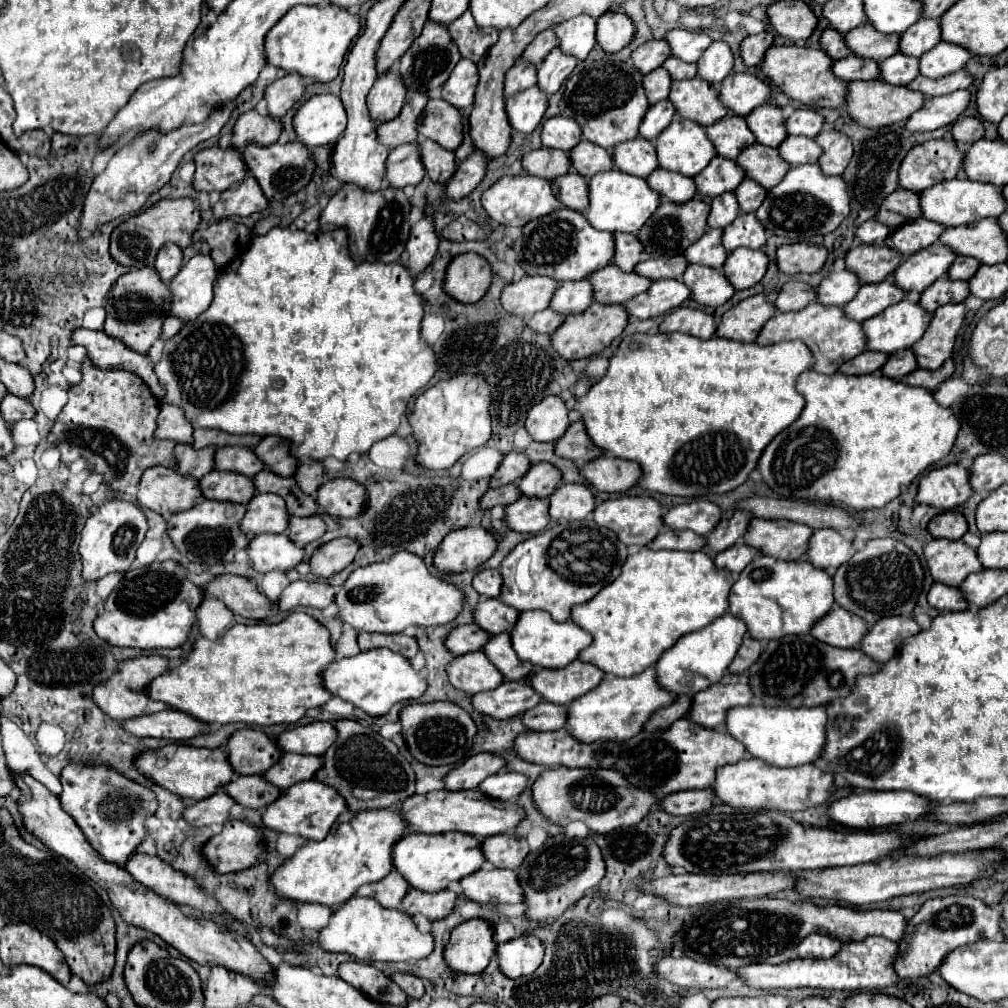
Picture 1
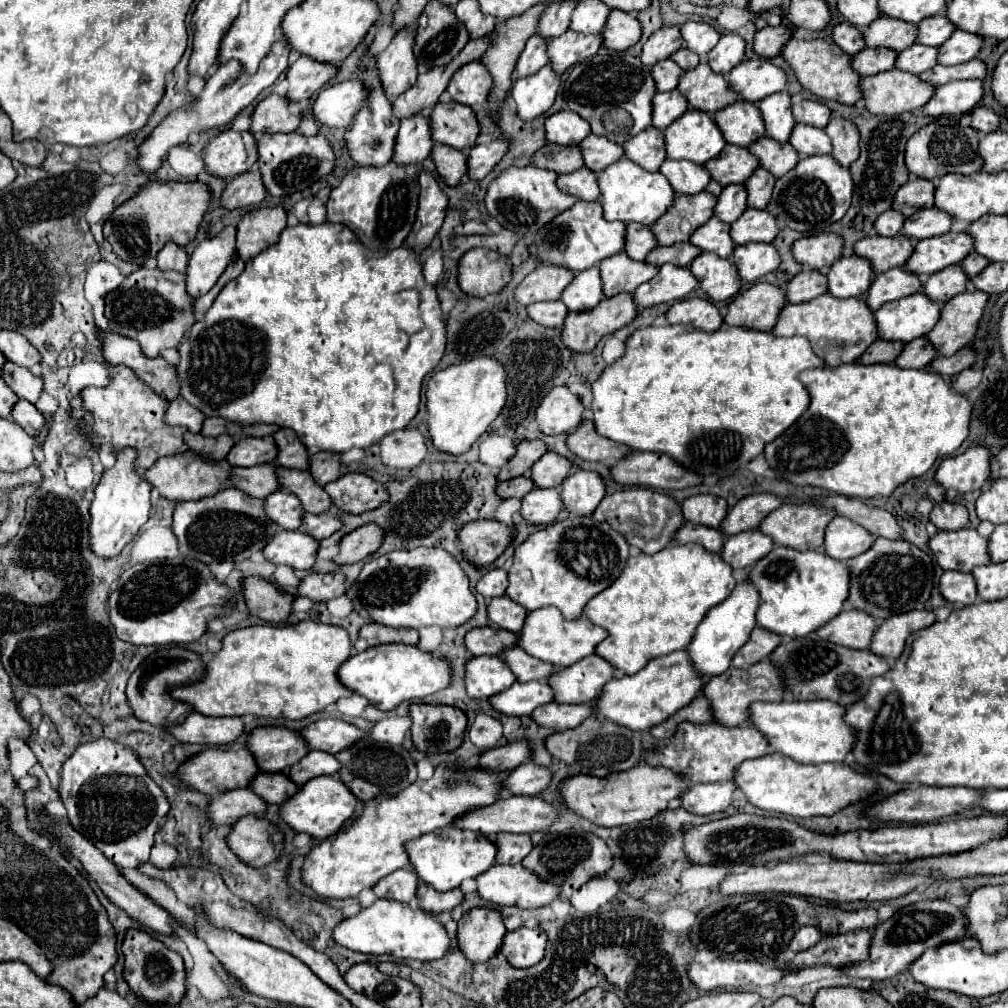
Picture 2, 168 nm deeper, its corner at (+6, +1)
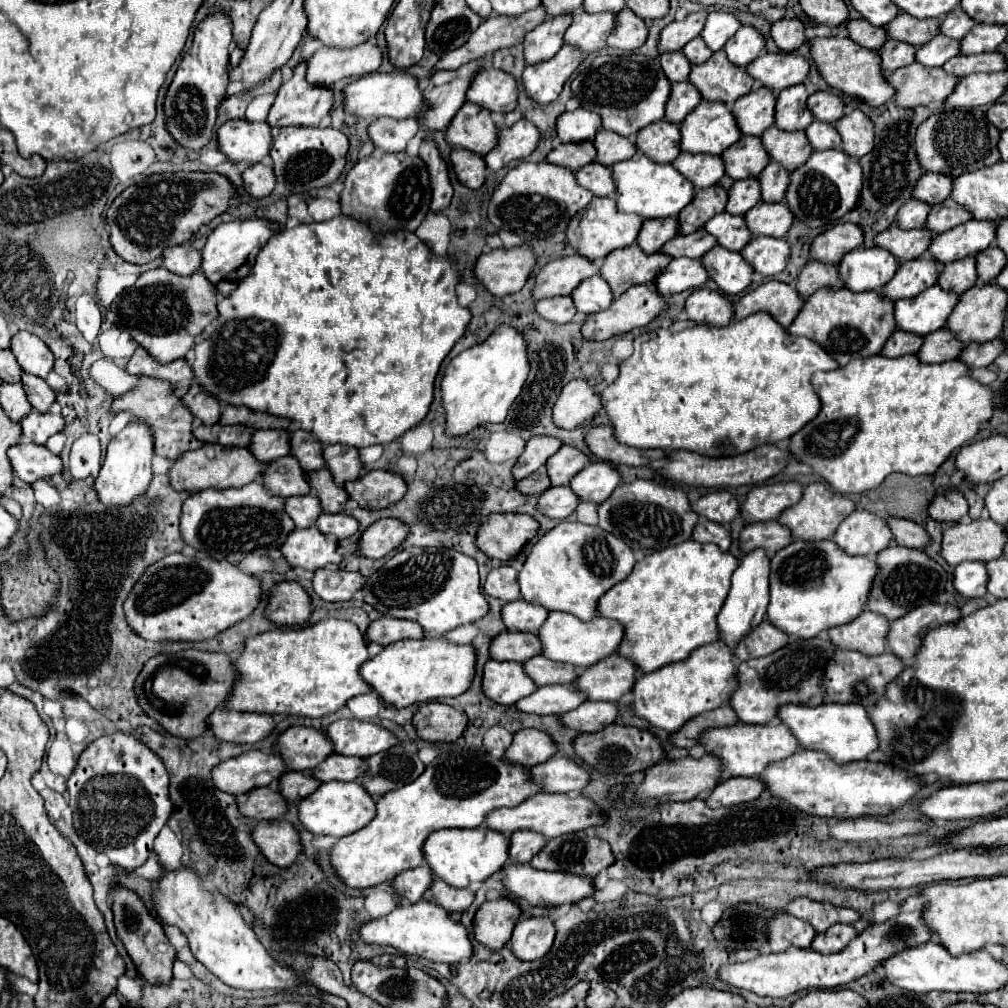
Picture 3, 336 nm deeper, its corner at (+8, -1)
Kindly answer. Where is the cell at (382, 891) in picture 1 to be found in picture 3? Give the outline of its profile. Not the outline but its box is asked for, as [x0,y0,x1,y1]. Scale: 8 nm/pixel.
[390,864,432,904]

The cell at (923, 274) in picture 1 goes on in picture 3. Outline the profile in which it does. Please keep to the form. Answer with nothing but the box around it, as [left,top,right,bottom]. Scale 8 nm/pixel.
[928,220,994,264]

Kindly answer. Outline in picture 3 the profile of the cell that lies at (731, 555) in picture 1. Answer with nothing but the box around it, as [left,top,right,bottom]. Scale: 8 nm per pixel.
[740,522,792,554]

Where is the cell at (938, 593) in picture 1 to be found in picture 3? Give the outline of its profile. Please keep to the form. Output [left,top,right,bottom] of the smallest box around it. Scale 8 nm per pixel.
[954,562,986,598]

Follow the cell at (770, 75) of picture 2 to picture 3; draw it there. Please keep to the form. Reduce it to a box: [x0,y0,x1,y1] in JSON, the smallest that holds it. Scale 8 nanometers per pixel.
[746,54,808,92]

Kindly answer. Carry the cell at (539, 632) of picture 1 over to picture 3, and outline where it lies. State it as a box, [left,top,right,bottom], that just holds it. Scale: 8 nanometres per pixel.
[538,612,622,668]

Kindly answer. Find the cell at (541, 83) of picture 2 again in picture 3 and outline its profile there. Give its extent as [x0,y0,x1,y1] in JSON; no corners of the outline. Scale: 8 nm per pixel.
[522,46,582,106]

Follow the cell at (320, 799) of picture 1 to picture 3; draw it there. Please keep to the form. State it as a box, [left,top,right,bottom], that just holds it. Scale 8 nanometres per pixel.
[298,782,374,838]

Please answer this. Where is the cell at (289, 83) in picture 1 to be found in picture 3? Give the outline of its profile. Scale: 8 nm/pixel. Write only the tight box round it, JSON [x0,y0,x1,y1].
[306,42,380,86]

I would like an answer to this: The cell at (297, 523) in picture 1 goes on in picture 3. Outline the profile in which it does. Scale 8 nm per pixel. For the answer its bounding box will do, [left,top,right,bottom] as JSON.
[316,512,358,540]

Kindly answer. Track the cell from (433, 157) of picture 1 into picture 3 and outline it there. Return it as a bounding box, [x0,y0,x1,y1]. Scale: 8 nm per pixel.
[450,148,486,190]

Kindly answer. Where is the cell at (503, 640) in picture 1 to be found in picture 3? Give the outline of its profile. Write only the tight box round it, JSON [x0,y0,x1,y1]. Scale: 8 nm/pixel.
[522,656,578,686]

